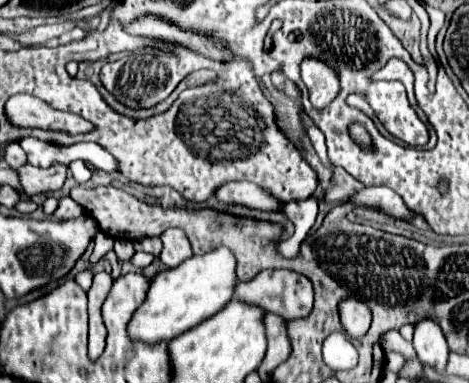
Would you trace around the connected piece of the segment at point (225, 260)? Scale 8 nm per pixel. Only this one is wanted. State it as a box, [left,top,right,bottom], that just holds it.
[129,247,237,343]

